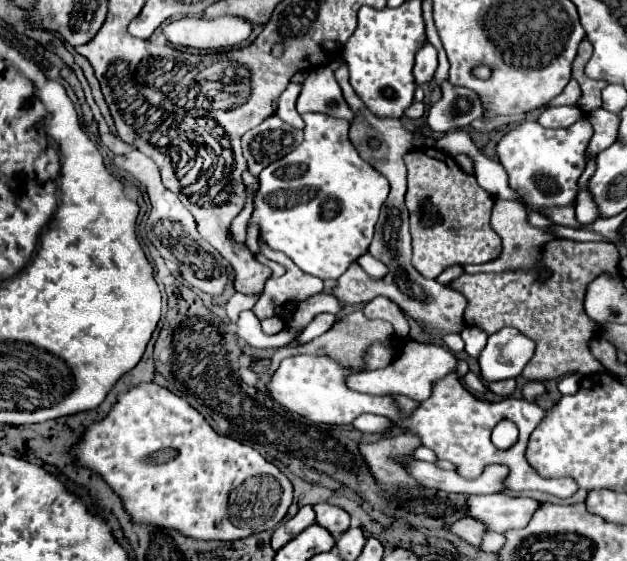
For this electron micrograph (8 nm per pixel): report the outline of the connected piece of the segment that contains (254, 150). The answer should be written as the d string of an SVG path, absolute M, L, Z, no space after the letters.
M277 115L267 117L261 125L249 129L241 137L241 147L249 165L249 173L257 177L269 163L291 153L301 141L301 129L283 123Z

